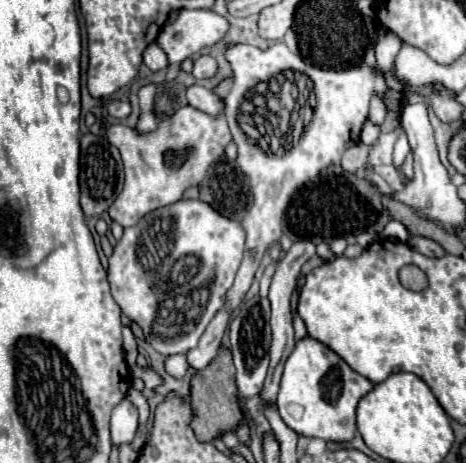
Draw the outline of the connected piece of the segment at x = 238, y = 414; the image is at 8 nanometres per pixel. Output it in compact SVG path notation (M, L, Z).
M222 350L216 360L202 372L196 372L192 380L192 394L190 400L194 404L194 434L200 442L214 442L224 432L234 432L242 422L242 410L238 400L238 388L234 380L234 364L228 350Z

